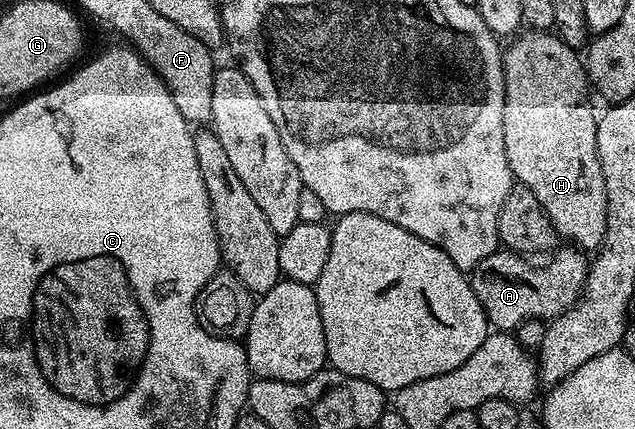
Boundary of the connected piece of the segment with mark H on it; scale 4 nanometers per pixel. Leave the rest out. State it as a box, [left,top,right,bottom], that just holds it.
[503,31,608,251]

